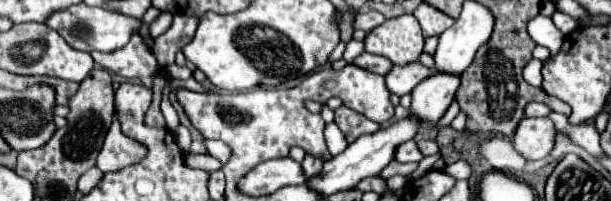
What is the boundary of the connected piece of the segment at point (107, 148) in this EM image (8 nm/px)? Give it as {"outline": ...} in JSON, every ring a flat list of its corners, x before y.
{"outline":[[114,112,114,120,112,120,112,126,106,134,102,150,98,154,96,166,102,172,114,172,114,170,120,170,128,164,138,162,144,154,146,154,146,150,142,148,142,144,138,144,132,138,122,134,120,122,118,122,118,112]]}

